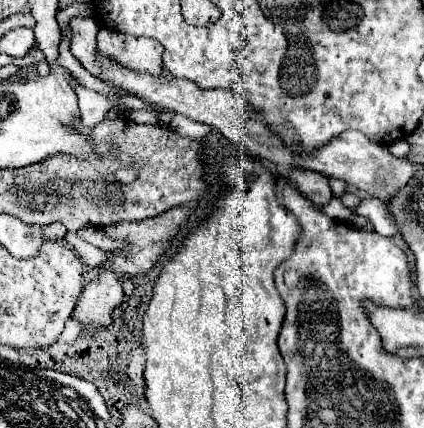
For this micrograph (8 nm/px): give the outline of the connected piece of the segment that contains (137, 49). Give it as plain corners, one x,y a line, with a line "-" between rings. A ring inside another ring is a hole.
102,27
98,31
98,53
110,61
140,73
162,73
162,45
150,37
134,37

